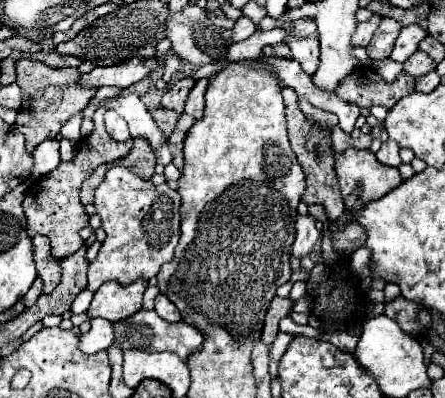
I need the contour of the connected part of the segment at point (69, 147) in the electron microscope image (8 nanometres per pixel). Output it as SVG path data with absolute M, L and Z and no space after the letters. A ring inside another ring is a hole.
M62 139L60 141L62 161L72 161L76 157L76 145L78 145L78 141L68 141L68 139Z

